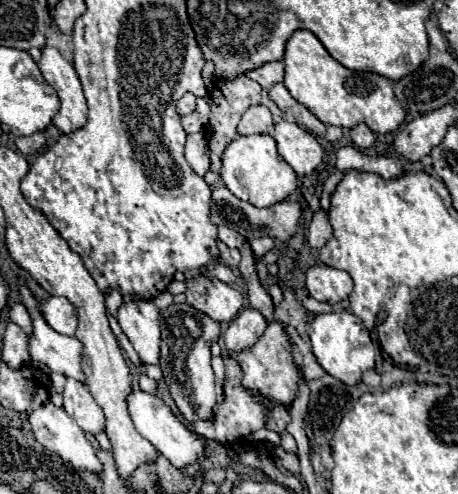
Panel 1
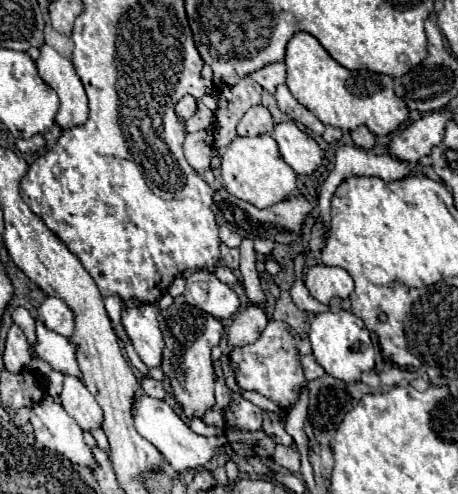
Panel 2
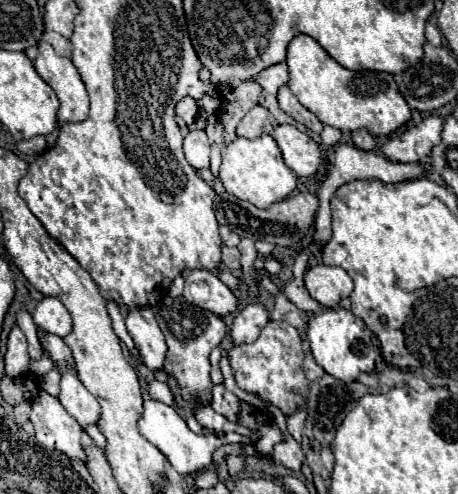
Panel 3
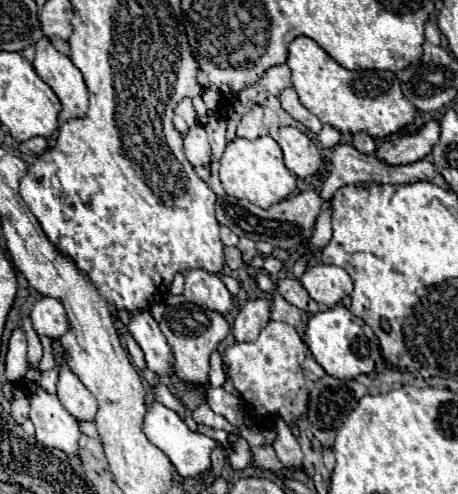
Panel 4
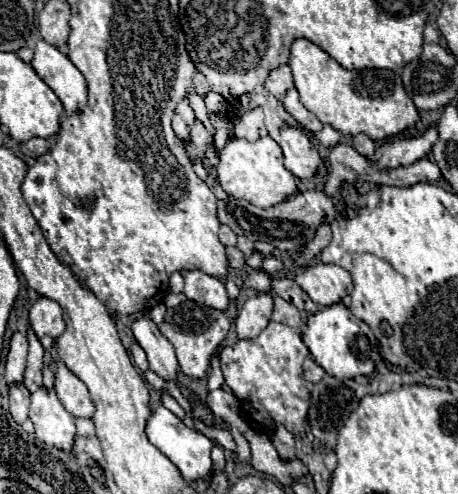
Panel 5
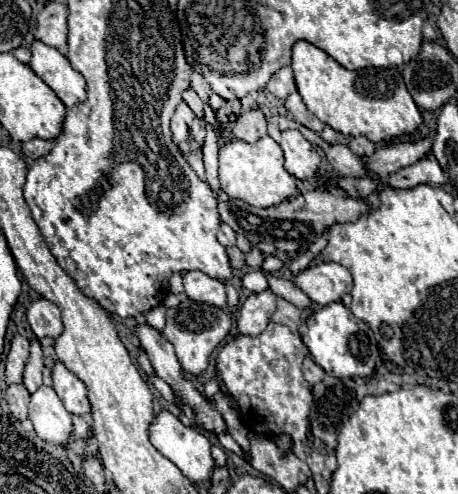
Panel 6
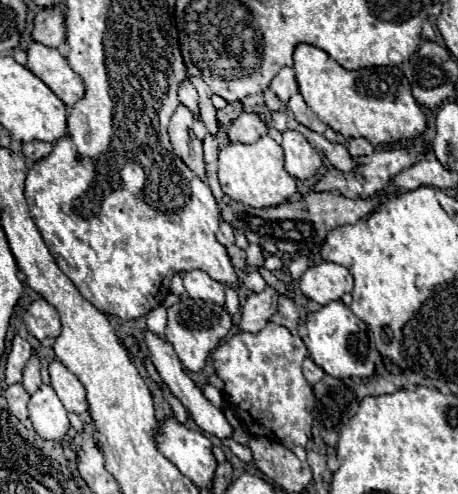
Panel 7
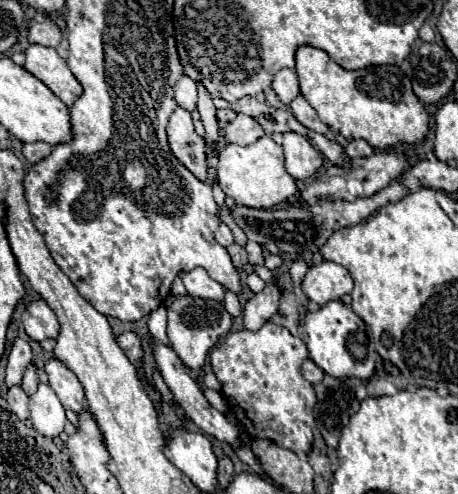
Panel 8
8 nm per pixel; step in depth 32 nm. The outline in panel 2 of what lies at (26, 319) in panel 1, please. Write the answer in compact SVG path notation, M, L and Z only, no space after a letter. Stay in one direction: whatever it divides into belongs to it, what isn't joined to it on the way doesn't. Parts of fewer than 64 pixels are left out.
M18 306L18 308L12 310L12 320L14 320L14 324L18 324L24 330L24 334L28 336L28 342L34 344L36 334L34 334L34 318L32 318L32 314L24 306Z

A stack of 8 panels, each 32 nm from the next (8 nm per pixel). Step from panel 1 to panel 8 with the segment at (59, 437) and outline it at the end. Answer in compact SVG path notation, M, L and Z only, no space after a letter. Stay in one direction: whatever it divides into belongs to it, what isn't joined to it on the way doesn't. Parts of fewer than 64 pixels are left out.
M48 384L38 386L38 390L30 396L28 408L36 432L40 432L46 438L58 438L64 432L66 410Z

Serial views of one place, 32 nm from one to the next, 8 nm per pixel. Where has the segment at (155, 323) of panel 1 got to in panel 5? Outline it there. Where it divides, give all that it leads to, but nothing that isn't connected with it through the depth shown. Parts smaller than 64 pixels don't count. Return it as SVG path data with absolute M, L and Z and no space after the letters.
M144 314L132 322L132 334L146 352L150 370L154 370L160 378L174 382L178 372L174 348L172 344L168 344L168 340L164 340L158 326Z

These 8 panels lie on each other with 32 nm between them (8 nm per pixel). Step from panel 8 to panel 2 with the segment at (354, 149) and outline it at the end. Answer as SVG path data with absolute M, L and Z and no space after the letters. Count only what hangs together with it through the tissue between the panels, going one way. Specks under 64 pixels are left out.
M366 126L356 128L354 132L350 132L350 136L352 136L352 140L354 140L354 144L356 144L358 148L362 148L362 150L374 148L374 134L372 134Z

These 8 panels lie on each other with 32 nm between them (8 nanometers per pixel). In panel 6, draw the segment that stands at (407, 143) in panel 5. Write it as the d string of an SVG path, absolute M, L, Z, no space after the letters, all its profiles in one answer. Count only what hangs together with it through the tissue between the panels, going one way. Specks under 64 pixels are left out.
M428 134L418 142L392 142L388 146L378 148L372 156L364 158L364 162L368 170L376 172L378 176L388 176L426 156L432 148L432 142L434 142L432 134Z

